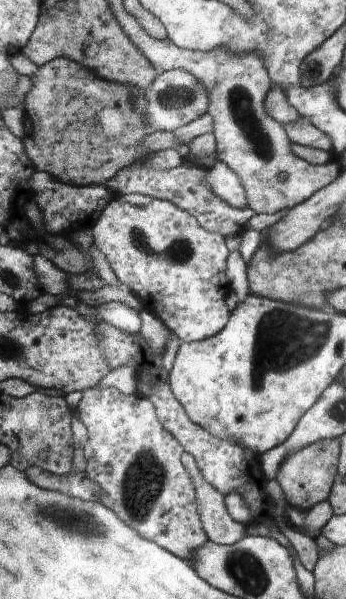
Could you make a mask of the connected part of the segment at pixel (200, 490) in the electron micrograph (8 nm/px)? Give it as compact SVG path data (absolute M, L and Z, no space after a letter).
M184 451L180 461L194 485L196 499L200 504L201 522L204 524L208 540L219 545L234 545L246 538L248 525L230 517L224 503L225 496L203 477L190 452Z

